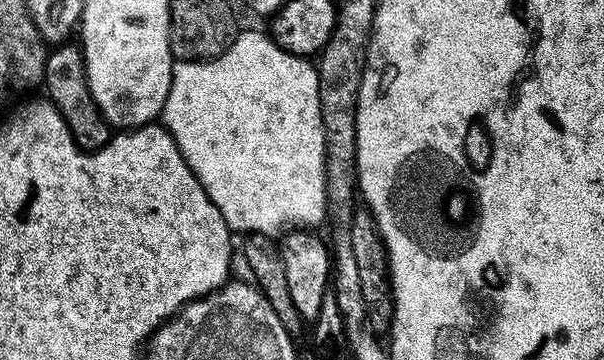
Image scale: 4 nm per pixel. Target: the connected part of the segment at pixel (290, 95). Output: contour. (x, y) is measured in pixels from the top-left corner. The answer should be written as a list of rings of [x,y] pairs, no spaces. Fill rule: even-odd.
[[[256,29],[237,32],[232,45],[222,55],[209,61],[176,61],[172,67],[170,95],[166,95],[162,124],[174,139],[178,151],[186,159],[190,171],[202,183],[206,195],[218,207],[222,219],[229,230],[240,229],[241,234],[261,233],[273,239],[279,238],[285,231],[293,227],[318,227],[325,224],[328,217],[328,196],[324,182],[324,128],[322,127],[322,111],[320,110],[320,74],[317,66],[309,58],[299,57],[278,47],[267,32],[259,33]]]

